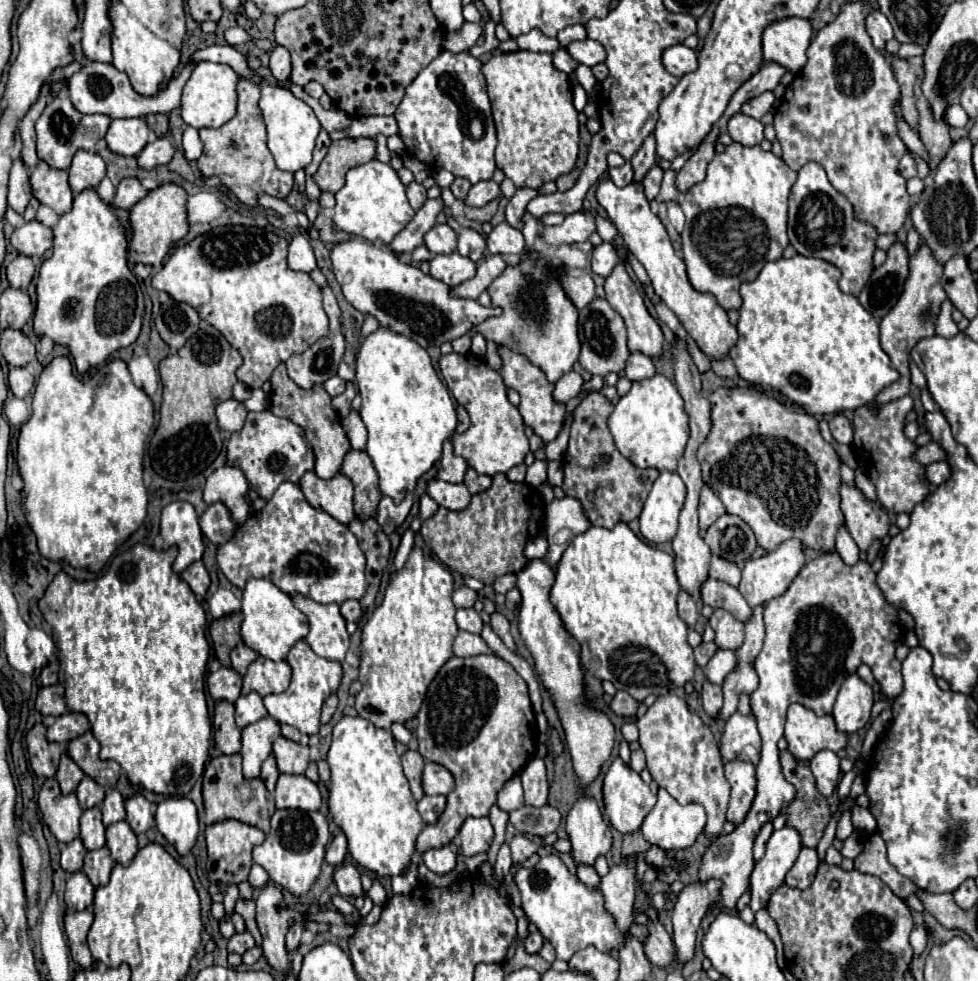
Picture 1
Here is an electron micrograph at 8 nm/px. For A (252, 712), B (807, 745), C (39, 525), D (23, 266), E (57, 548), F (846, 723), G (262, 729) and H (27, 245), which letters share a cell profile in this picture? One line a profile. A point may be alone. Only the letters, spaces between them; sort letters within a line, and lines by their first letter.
A
B
C E
D
F
G
H

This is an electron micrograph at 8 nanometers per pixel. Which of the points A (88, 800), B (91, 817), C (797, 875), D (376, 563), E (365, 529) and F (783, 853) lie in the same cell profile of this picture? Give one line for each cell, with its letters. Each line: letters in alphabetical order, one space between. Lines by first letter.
A
B
C
D E
F

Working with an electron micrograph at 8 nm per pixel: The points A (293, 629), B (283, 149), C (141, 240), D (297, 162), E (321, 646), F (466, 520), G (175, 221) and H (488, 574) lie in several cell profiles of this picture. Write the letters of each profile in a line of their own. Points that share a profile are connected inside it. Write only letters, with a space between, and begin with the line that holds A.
A
B D
C G
E
F H

